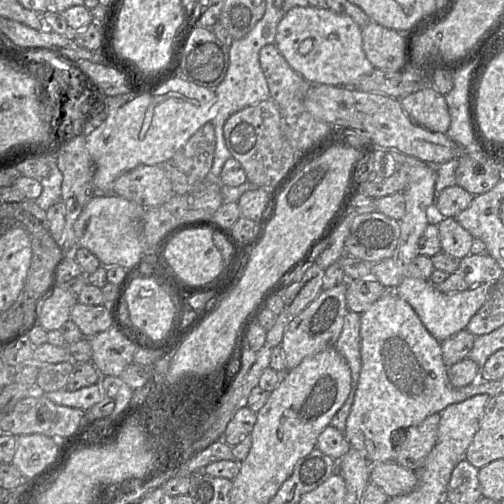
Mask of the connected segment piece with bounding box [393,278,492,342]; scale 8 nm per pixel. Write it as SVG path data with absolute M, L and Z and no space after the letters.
M406 278L393 291L411 305L428 332L439 342L443 342L466 329L470 319L487 300L491 284L479 284L462 292L443 293L430 280Z

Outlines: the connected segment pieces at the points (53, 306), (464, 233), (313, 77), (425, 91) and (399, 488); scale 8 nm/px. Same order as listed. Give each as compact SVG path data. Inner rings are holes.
M58 285L37 307L38 326L41 325L46 331L59 330L70 319L71 310L76 303L77 296L73 296Z
M434 218L433 223L439 231L442 252L458 259L470 254L474 238L455 218Z
M296 6L277 25L274 44L290 67L311 85L354 87L357 80L374 69L363 51L361 29L349 16L335 13L329 8Z
M428 84L420 90L400 99L405 113L420 126L439 133L446 133L450 126L450 114L445 97Z
M381 462L371 465L370 482L392 498L411 493L418 485L418 476L415 470L396 462Z

